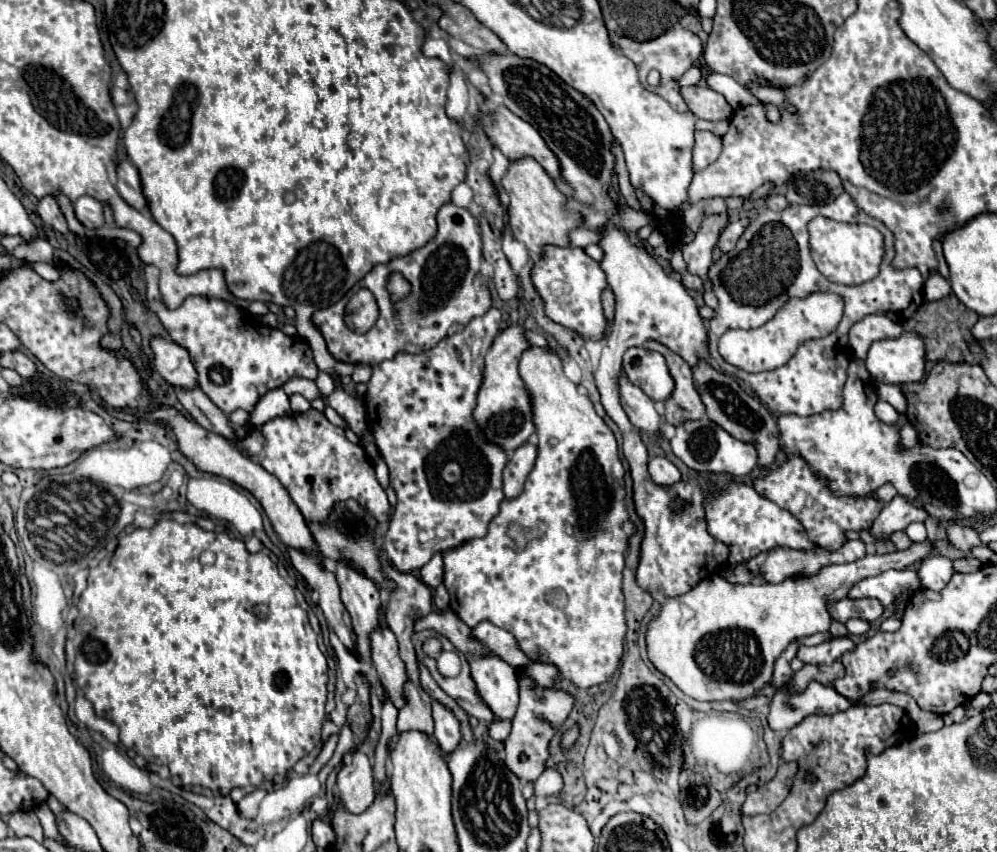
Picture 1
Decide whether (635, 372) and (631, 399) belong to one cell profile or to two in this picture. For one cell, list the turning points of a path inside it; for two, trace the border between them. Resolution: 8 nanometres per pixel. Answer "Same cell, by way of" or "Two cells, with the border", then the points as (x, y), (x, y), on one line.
Two cells, with the border (623, 374), (626, 375), (626, 378), (634, 386), (640, 388), (646, 396), (649, 396), (655, 402)

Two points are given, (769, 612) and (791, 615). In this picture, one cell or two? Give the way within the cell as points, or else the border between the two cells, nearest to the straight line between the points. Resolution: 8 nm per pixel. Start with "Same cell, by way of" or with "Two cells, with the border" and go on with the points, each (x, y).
Same cell, by way of (780, 614)

